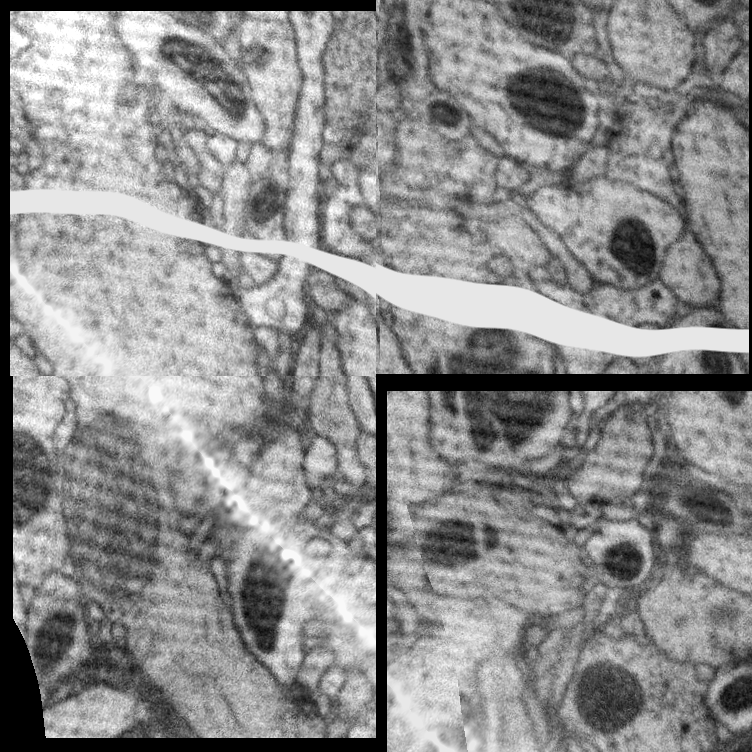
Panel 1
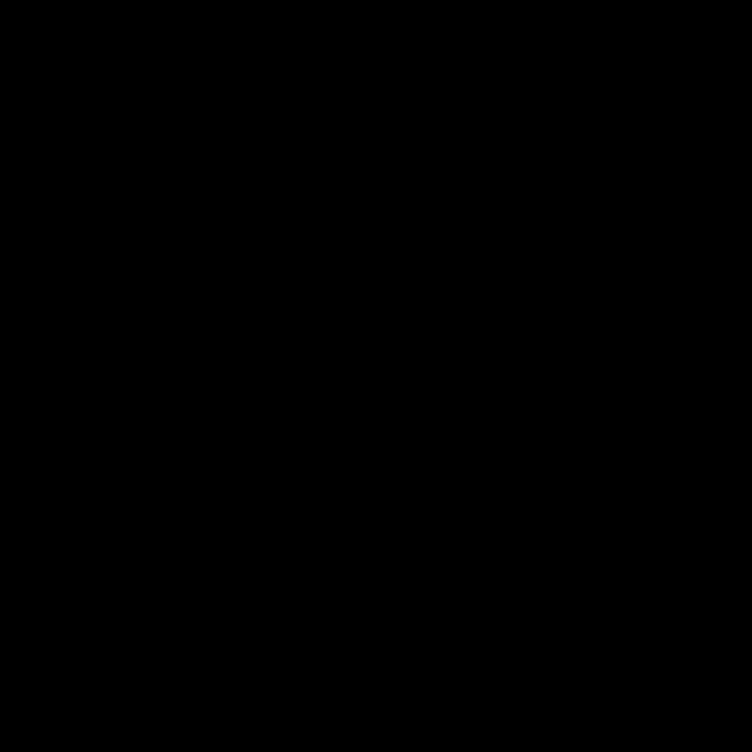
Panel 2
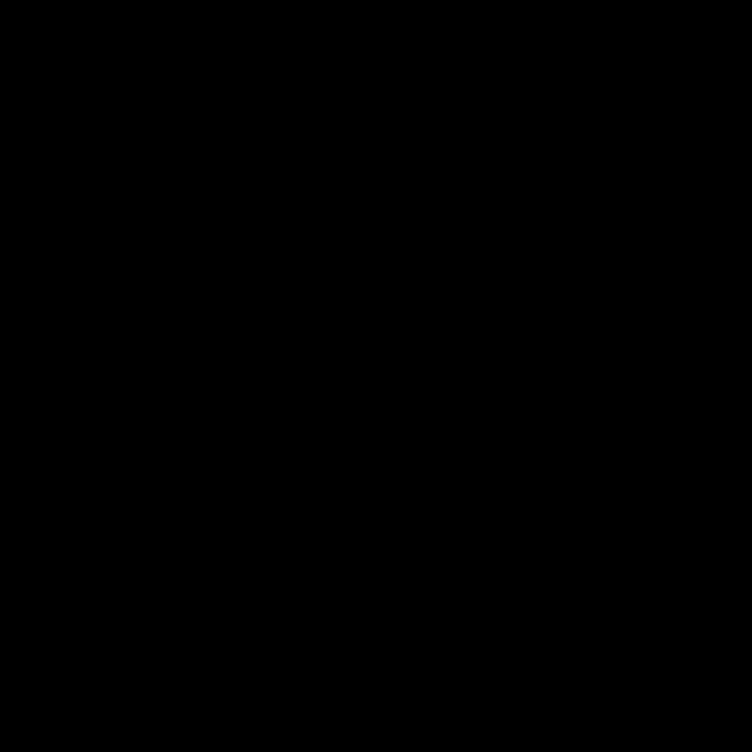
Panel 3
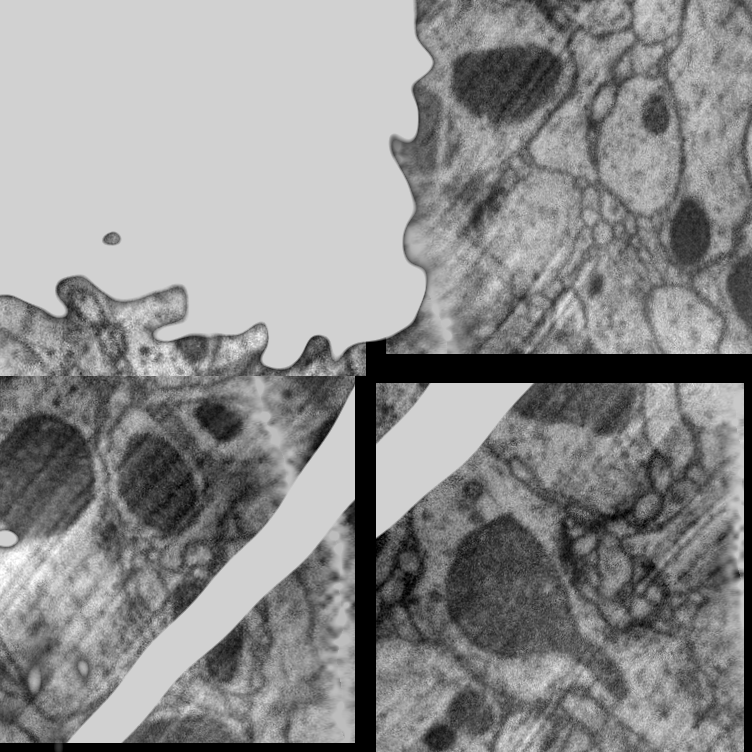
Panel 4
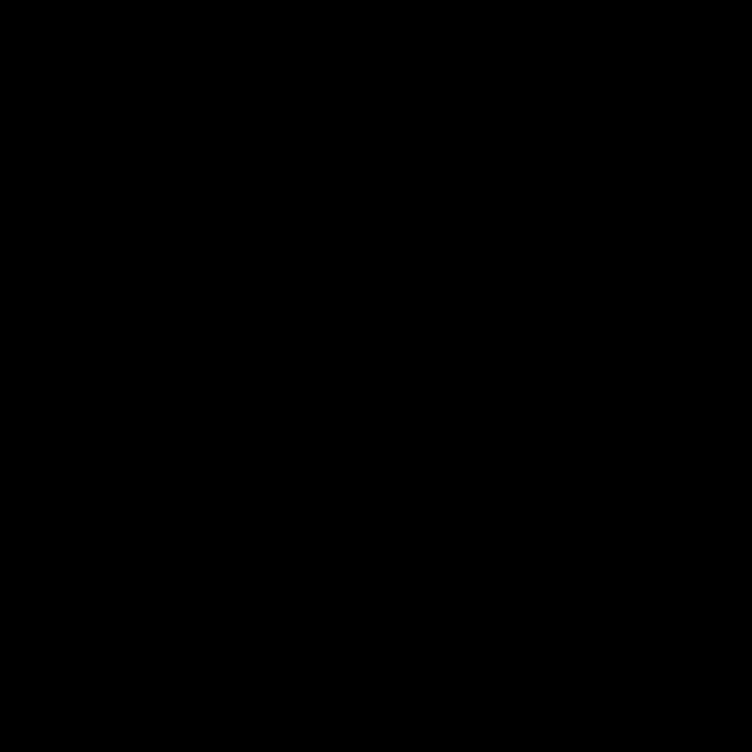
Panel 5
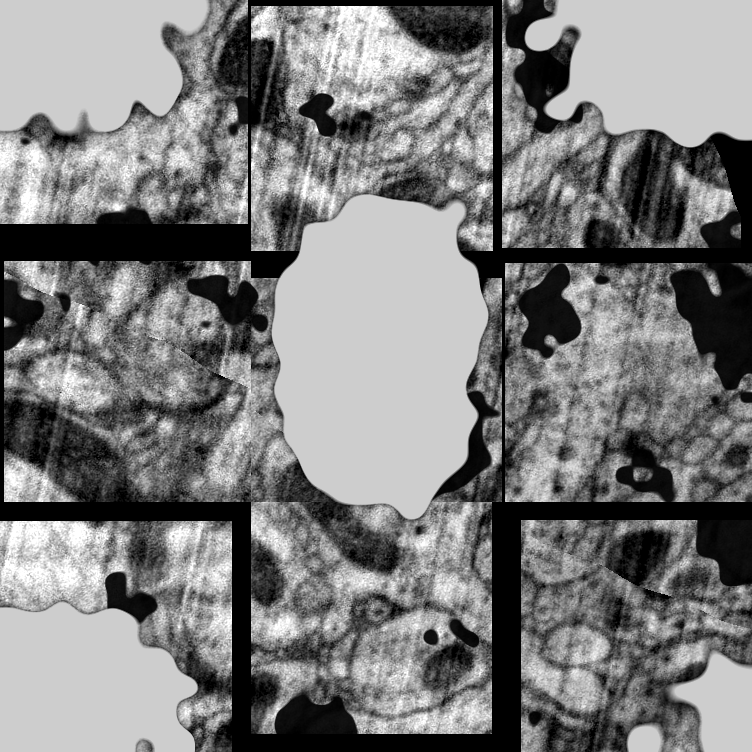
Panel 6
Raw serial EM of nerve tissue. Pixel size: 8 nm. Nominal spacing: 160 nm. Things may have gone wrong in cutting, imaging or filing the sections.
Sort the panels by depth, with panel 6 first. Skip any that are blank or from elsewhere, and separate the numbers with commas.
6, 4, 1

